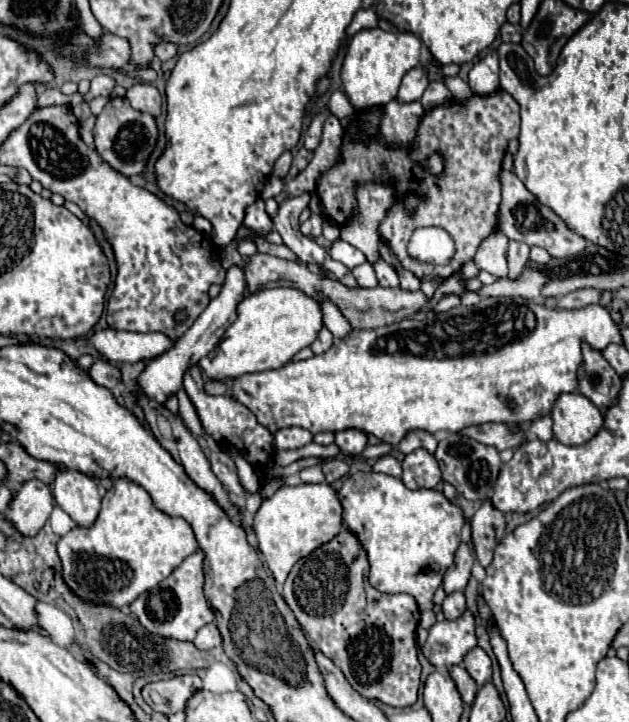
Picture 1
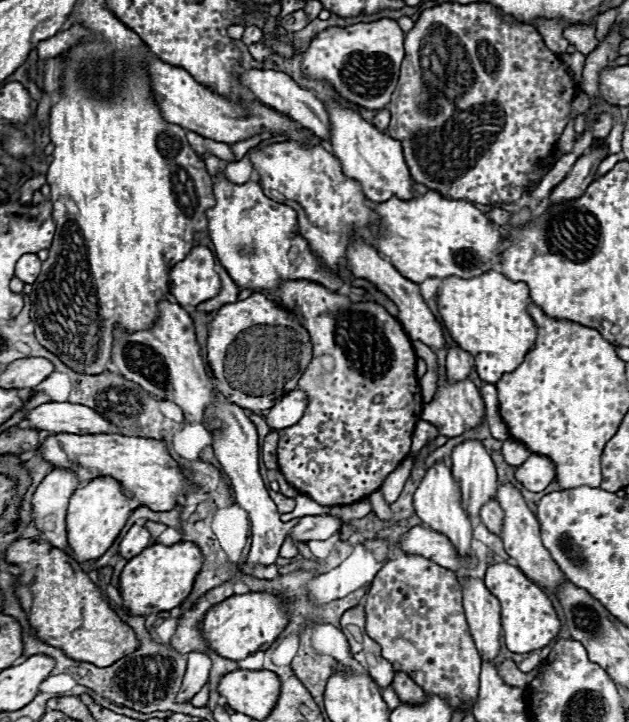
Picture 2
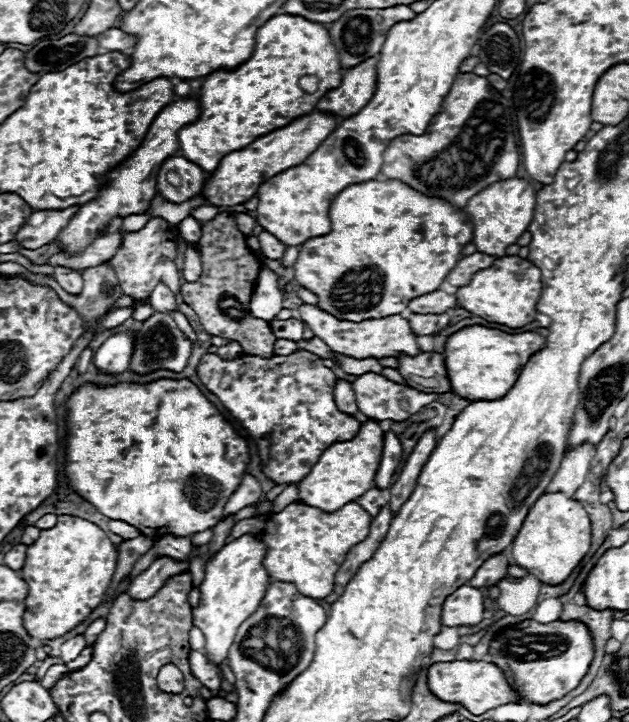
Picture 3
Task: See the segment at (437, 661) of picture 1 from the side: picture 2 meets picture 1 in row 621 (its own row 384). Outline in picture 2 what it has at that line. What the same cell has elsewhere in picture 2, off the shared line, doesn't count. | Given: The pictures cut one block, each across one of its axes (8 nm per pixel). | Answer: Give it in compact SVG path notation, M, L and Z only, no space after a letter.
M444 380L440 394L430 404L424 404L422 410L422 420L434 424L448 438L480 426L484 416L484 400L470 380L456 384Z

